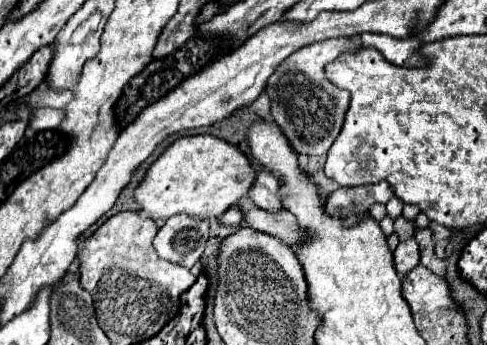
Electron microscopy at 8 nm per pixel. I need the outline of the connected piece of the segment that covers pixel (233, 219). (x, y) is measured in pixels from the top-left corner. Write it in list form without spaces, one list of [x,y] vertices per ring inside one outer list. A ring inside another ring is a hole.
[[[233,205],[229,211],[225,211],[221,217],[221,223],[231,225],[231,227],[239,227],[243,223],[243,213],[239,213],[239,205]]]

